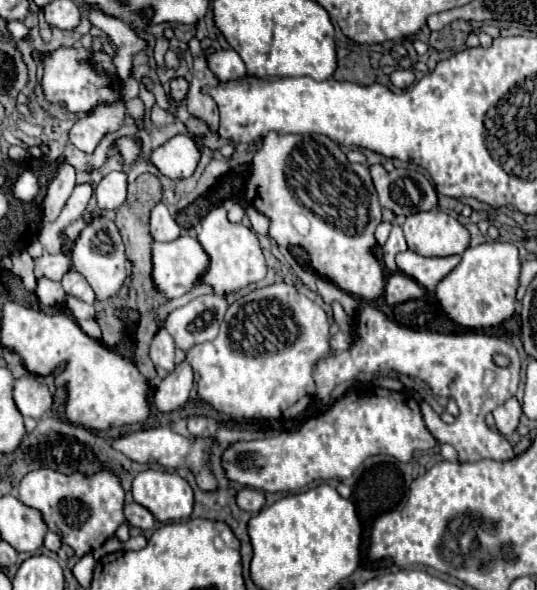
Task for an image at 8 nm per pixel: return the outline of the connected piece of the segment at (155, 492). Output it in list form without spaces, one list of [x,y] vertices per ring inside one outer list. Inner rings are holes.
[[[146,469],[136,475],[132,483],[132,497],[144,505],[156,521],[174,523],[190,519],[194,505],[194,491],[178,473]]]

